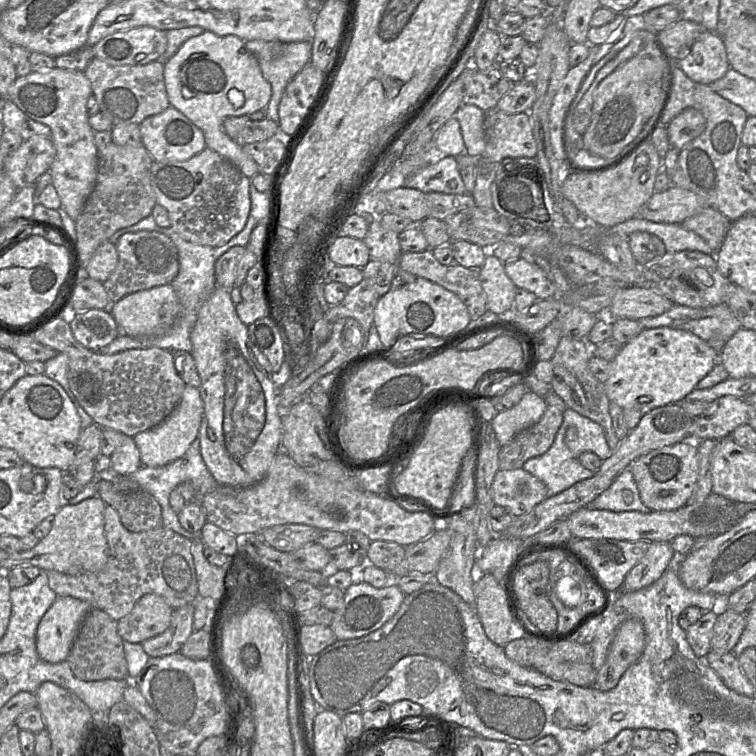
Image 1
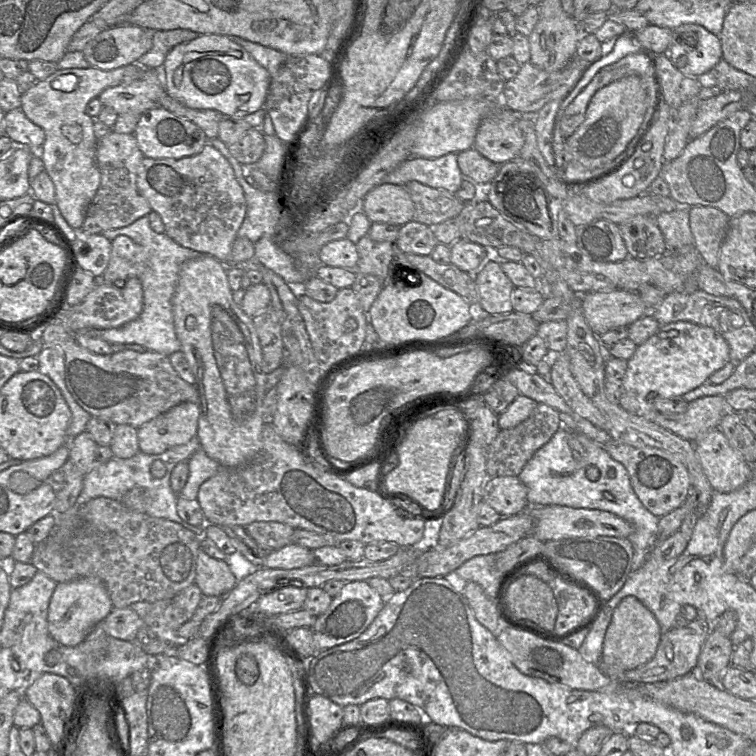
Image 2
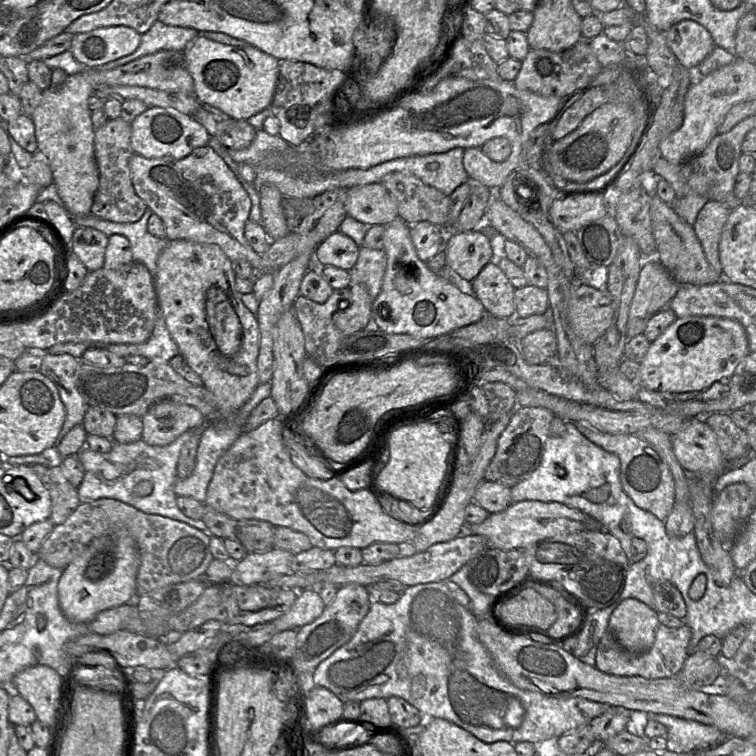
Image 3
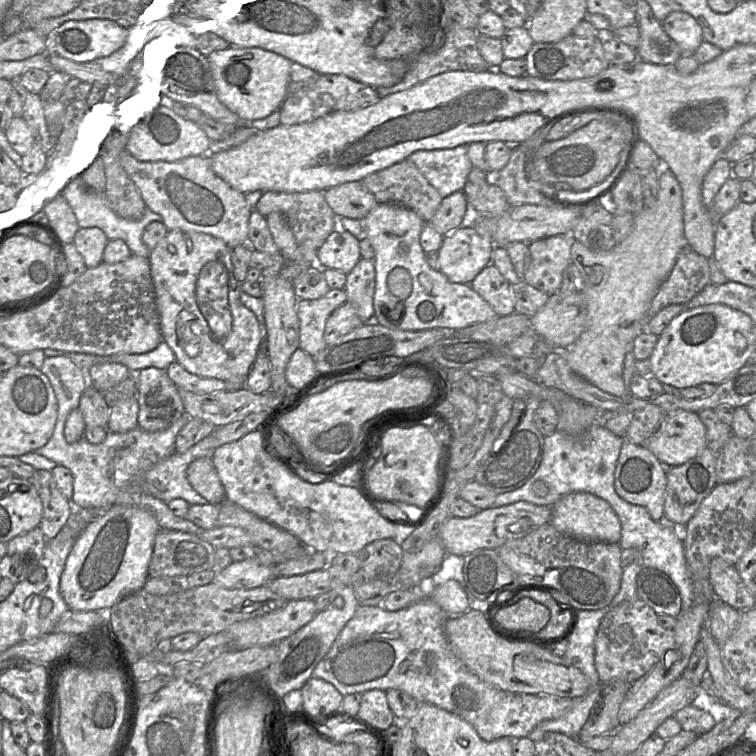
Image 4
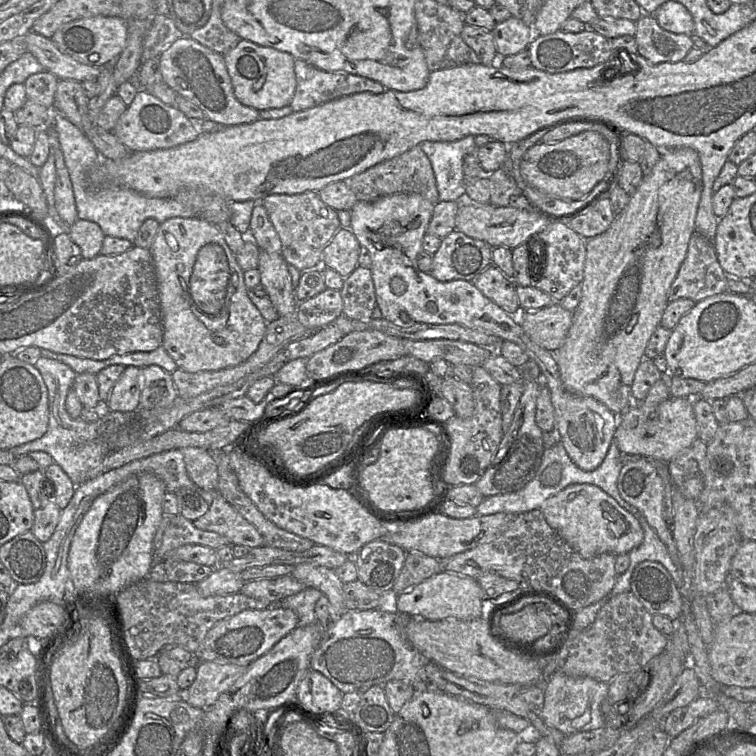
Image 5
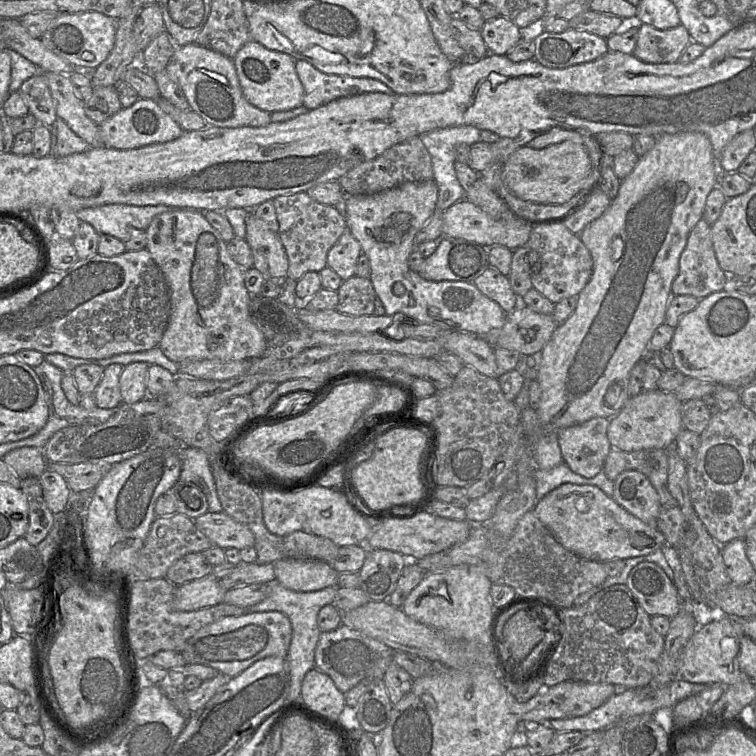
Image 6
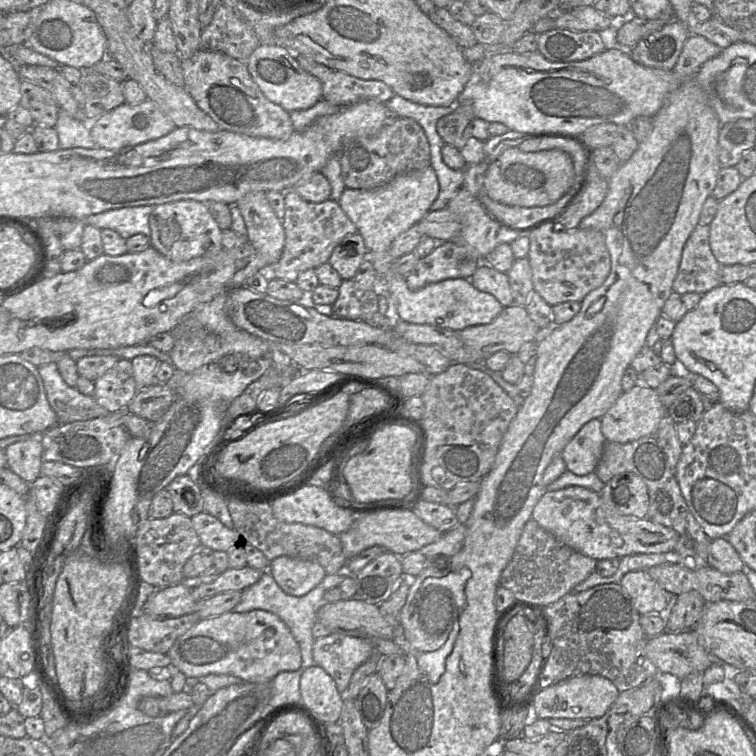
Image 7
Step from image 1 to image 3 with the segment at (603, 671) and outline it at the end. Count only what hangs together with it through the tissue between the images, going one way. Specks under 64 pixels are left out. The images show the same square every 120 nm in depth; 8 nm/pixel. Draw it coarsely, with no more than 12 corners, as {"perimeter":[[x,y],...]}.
{"perimeter":[[634,598],[612,612],[608,630],[630,653],[654,643],[660,614]]}

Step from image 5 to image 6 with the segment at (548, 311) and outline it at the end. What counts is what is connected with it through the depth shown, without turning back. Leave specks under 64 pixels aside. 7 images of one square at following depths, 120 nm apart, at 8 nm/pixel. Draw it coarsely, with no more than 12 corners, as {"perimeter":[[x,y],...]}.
{"perimeter":[[520,302],[501,329],[481,337],[492,347],[541,353],[557,326]]}

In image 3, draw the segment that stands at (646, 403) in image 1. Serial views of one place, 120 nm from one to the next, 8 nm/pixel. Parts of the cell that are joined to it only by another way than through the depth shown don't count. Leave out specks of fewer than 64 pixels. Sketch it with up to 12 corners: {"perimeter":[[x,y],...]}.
{"perimeter":[[677,318],[640,362],[638,388],[701,392],[749,354],[730,318]]}

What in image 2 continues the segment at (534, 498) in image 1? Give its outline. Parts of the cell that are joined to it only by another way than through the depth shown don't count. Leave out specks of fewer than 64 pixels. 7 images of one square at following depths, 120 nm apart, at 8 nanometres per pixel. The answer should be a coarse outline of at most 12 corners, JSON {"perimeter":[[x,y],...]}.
{"perimeter":[[518,476],[488,478],[483,501],[501,516],[529,505]]}

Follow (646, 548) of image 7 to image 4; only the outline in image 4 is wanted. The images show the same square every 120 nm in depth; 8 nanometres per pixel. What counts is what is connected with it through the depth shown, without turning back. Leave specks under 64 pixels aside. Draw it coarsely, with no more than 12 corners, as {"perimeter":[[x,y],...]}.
{"perimeter":[[573,492],[550,523],[581,541],[619,543],[621,523],[604,499]]}

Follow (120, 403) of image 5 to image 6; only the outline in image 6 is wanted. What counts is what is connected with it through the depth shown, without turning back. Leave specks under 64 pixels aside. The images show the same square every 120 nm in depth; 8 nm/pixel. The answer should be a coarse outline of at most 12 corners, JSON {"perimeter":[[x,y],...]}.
{"perimeter":[[150,364],[124,366],[119,379],[123,403],[147,396]]}

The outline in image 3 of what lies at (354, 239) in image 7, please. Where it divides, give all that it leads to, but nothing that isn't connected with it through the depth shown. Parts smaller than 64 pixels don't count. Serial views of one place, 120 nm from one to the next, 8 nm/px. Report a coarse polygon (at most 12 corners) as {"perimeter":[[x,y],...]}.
{"perimeter":[[336,231],[317,246],[323,265],[349,271],[358,259],[353,239]]}

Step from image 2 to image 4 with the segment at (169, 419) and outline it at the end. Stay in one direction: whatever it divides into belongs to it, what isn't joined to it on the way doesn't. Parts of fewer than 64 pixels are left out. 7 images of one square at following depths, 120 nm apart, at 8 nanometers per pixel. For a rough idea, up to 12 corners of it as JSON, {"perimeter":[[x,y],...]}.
{"perimeter":[[166,369],[135,373],[140,428],[159,431],[187,416]]}

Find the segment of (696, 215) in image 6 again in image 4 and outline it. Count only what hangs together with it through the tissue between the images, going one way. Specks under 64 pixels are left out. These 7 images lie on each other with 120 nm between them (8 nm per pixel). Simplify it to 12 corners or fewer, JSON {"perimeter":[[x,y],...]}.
{"perimeter":[[682,190],[655,206],[605,252],[573,241],[587,327],[564,351],[616,397],[627,345],[685,247]]}

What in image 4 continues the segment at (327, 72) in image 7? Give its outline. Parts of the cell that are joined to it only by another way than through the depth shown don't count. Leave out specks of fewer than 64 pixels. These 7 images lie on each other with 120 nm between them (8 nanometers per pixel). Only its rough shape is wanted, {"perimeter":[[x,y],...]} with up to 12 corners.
{"perimeter":[[292,63],[280,124],[380,100],[341,74]]}

